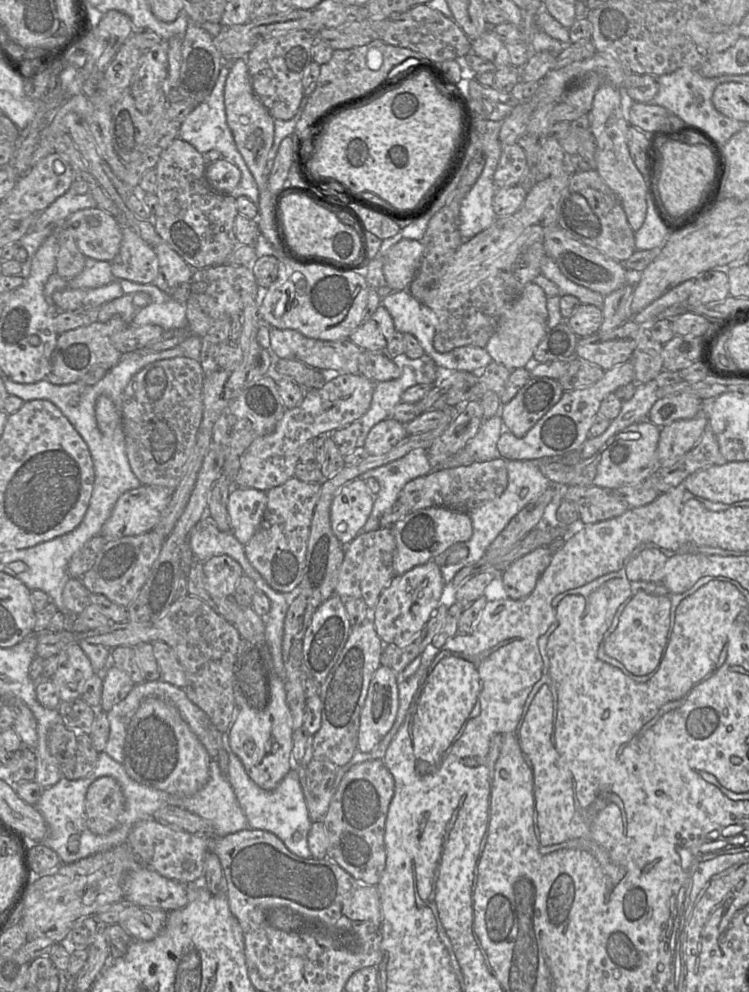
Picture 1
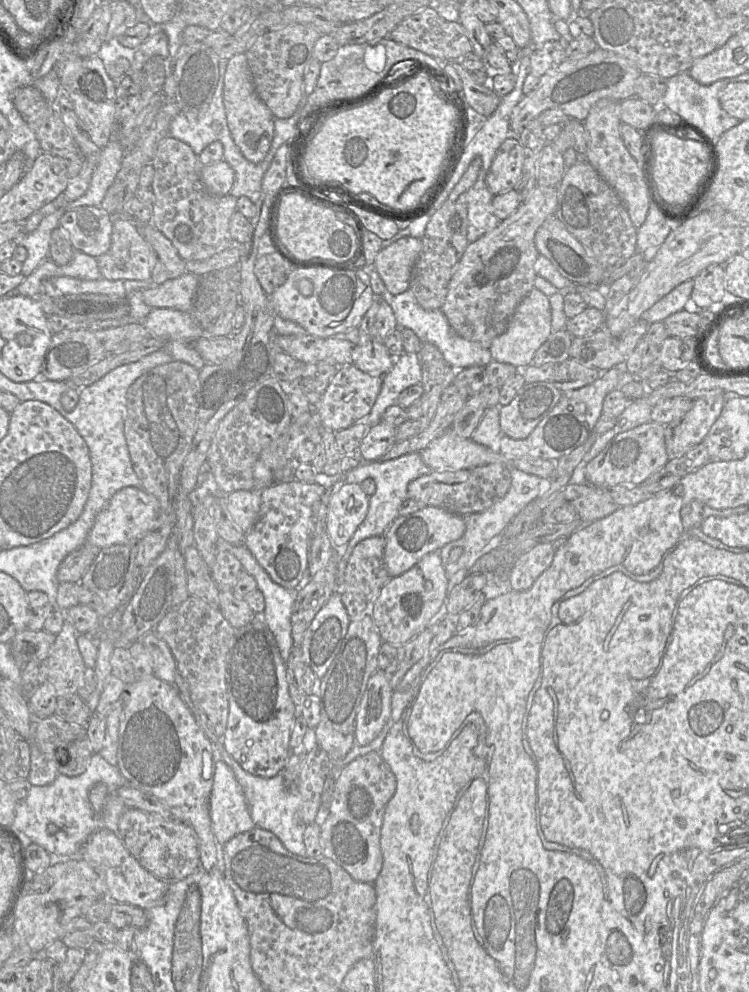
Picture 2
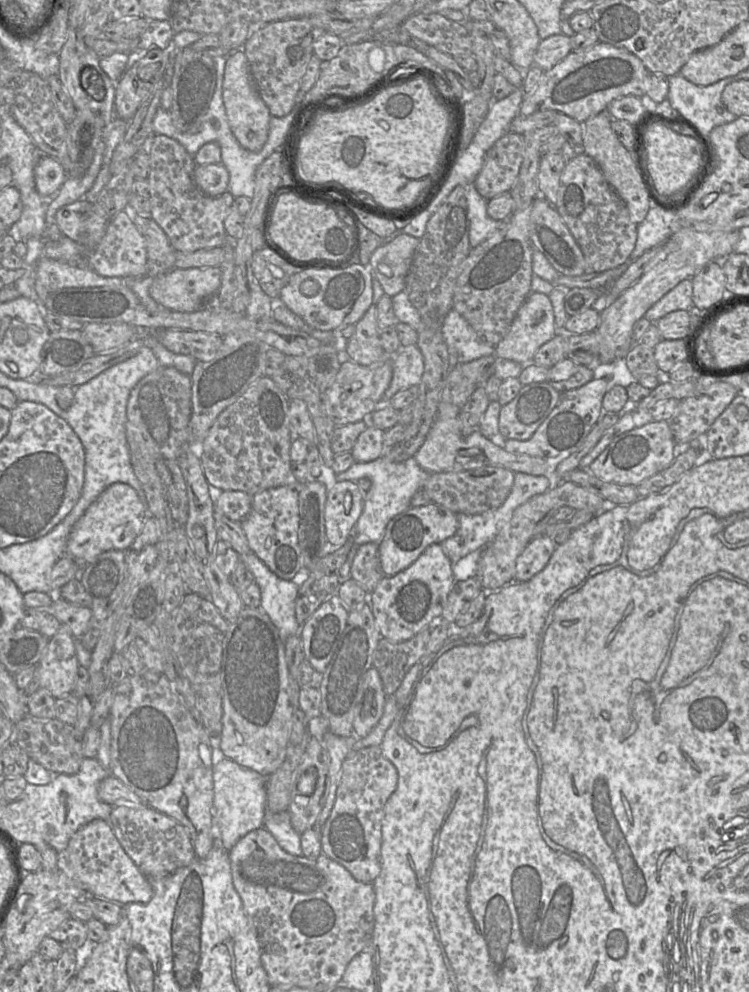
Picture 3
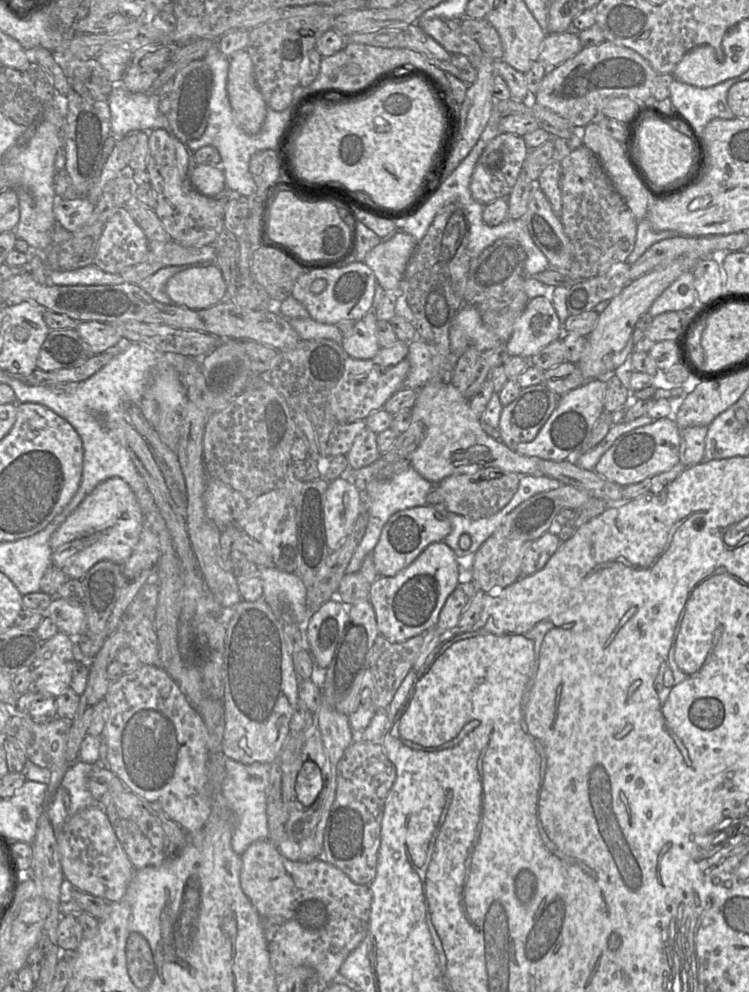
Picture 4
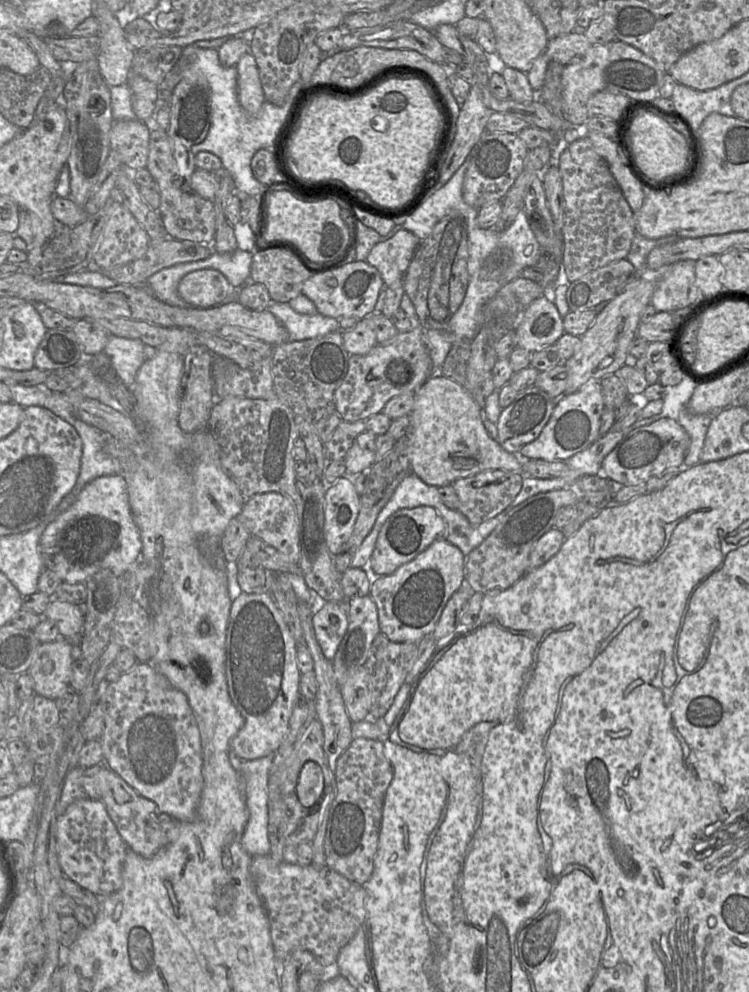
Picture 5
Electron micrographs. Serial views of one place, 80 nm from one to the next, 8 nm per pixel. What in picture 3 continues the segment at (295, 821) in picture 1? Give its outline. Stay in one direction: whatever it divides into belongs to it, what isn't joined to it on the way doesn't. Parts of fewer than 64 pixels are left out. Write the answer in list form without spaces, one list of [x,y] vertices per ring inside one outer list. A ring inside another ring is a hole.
[[[267,808],[264,828],[274,836],[283,850],[291,855],[302,855],[301,834],[293,828],[290,814],[287,810],[270,812]]]

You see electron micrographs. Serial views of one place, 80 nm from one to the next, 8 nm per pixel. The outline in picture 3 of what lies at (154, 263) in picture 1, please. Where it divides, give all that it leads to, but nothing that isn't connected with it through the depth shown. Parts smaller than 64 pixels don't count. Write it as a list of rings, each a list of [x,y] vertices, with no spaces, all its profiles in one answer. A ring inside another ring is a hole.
[[[128,208],[109,219],[106,232],[100,243],[85,256],[85,264],[105,277],[120,277],[125,280],[147,274],[146,241],[130,217]]]

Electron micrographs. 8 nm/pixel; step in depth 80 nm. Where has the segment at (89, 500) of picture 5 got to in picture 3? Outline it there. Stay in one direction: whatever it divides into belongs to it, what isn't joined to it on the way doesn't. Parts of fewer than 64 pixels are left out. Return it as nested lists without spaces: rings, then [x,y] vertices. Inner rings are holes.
[[[114,483],[93,502],[83,516],[74,525],[66,547],[66,554],[71,556],[80,567],[89,565],[102,553],[109,550],[127,551],[141,534],[148,517],[148,510],[134,488],[124,483]]]

